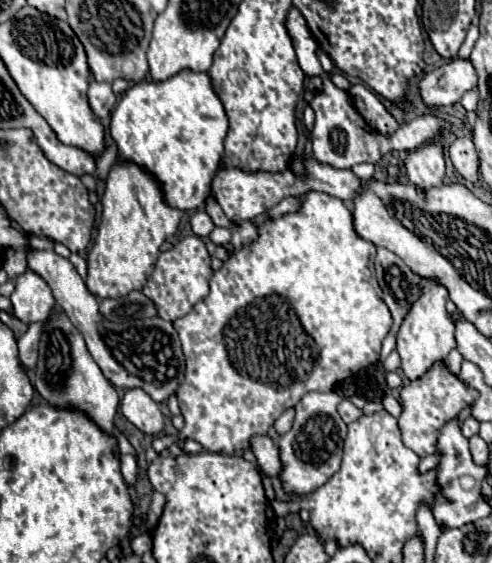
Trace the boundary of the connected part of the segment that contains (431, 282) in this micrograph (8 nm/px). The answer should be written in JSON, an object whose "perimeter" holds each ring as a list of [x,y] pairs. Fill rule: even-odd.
{"perimeter":[[[428,277],[420,279],[420,287],[422,287],[422,295],[412,303],[396,335],[396,351],[400,353],[402,369],[408,379],[418,379],[434,365],[434,361],[446,359],[446,355],[456,347],[454,323],[446,313],[446,301],[448,301],[446,287],[436,279],[428,279]]]}

